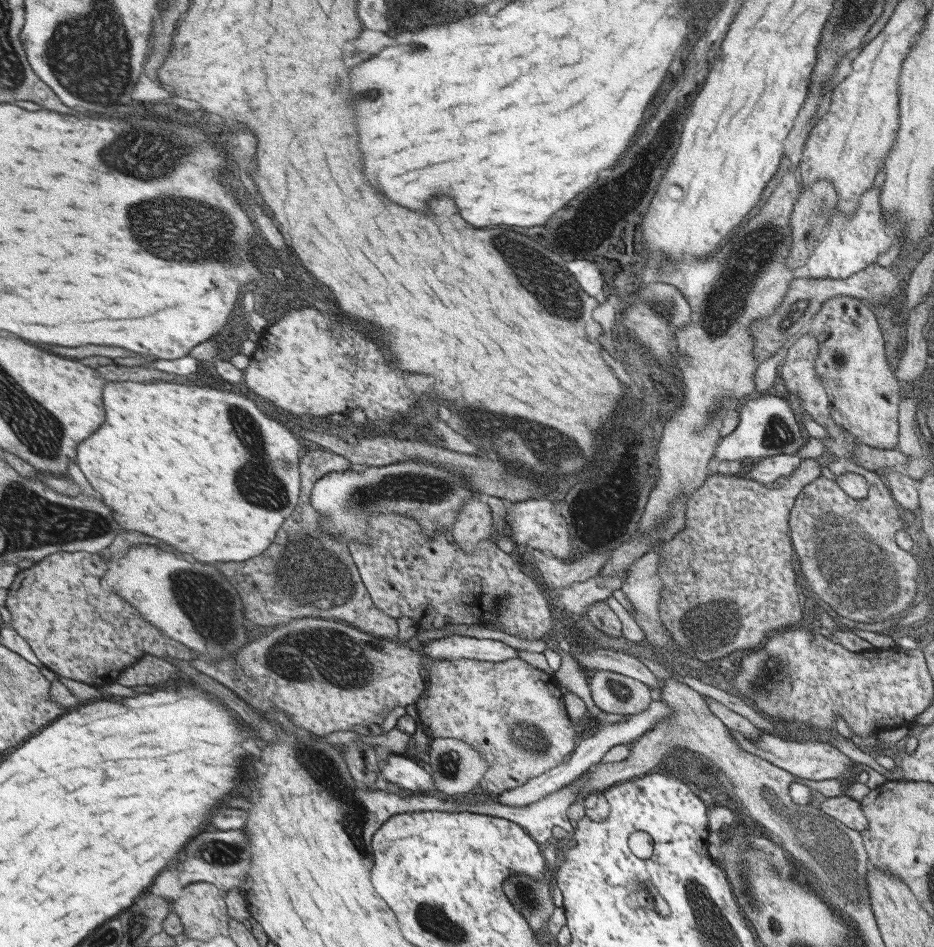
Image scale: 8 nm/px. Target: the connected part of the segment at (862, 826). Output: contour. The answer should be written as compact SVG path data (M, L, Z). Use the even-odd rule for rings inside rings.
M845 795L827 797L819 805L816 805L817 812L824 813L830 818L835 818L849 829L860 832L866 830L868 823L865 820L863 810L859 803Z

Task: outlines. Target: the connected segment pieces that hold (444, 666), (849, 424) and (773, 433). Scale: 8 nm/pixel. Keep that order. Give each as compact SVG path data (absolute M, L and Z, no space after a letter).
M519 657L507 659L504 661L482 661L482 660L473 660L470 658L459 658L451 660L429 660L427 666L424 669L424 678L429 681L429 686L423 693L423 696L417 697L415 701L415 708L417 709L418 714L420 715L420 721L423 725L421 730L425 734L429 734L431 738L441 738L441 737L453 737L457 740L463 740L467 746L475 748L477 752L481 752L483 760L487 762L487 771L481 775L479 779L478 786L478 795L484 796L496 796L503 791L508 791L509 789L517 788L525 784L529 779L537 777L539 775L545 774L547 771L553 770L553 767L556 767L557 764L565 762L567 759L567 754L573 754L575 748L575 732L571 728L571 722L567 720L567 714L565 714L565 708L563 708L563 702L559 700L559 688L555 688L555 682L551 680L551 676L543 674L543 671L540 671L531 665L527 664L525 661L519 659Z
M835 296L821 304L821 310L813 315L807 333L820 342L819 357L816 358L816 372L824 381L824 388L834 402L833 420L845 428L856 443L873 448L893 449L897 444L897 380L891 374L889 364L883 354L883 340L875 316L867 306L863 306L855 297Z
M766 392L752 400L745 400L737 411L739 416L737 428L721 438L715 450L717 459L750 463L778 454L792 455L804 445L795 415L782 397L771 396Z

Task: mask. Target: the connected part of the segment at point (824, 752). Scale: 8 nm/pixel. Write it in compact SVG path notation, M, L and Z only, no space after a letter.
M732 732L736 743L745 749L748 753L753 753L755 756L770 761L777 768L785 769L787 772L793 773L793 776L805 778L805 780L837 780L850 775L849 770L853 768L854 762L846 757L839 750L835 750L834 746L829 746L829 743L813 742L813 740L805 740L805 742L791 742L791 739L779 740L775 736L760 733L757 740L749 740L745 736L741 736L739 732Z

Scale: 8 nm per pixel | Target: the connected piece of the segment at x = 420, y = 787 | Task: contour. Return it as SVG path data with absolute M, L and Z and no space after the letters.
M390 753L379 769L378 775L397 785L402 792L436 792L436 784L430 773L415 762L403 758L403 754Z

